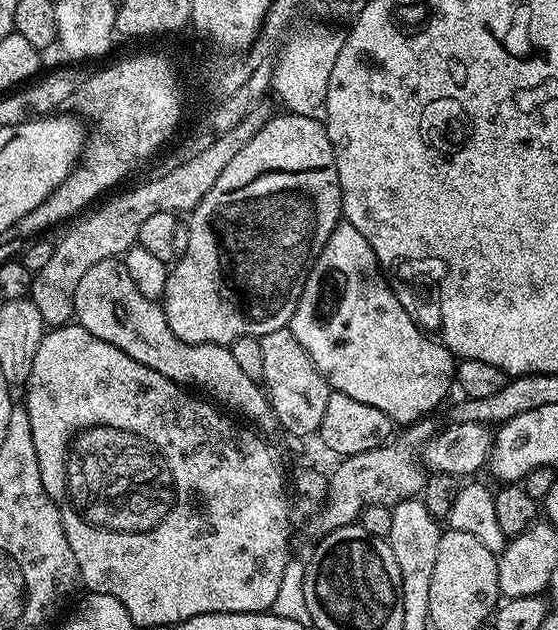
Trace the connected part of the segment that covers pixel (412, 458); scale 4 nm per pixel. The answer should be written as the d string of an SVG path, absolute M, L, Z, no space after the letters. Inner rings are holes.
M430 418L404 426L403 431L369 453L357 453L338 460L335 472L330 472L327 499L317 514L320 532L336 531L338 527L350 527L369 505L385 505L392 508L406 499L416 498L422 492L428 472L423 466L423 446L436 434L437 427Z

